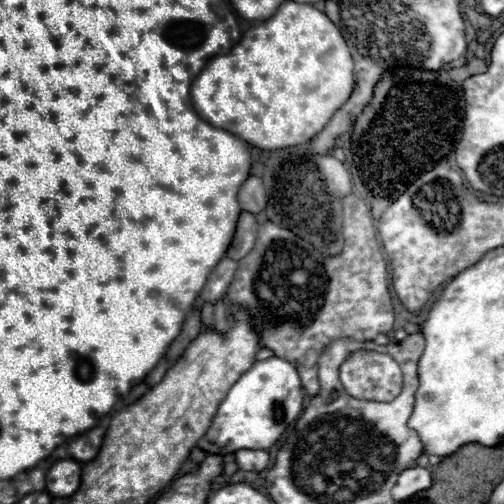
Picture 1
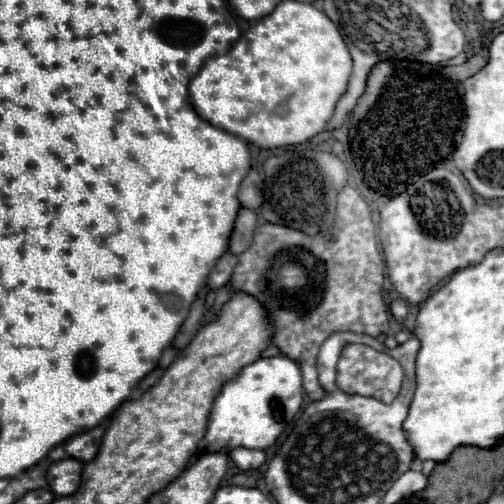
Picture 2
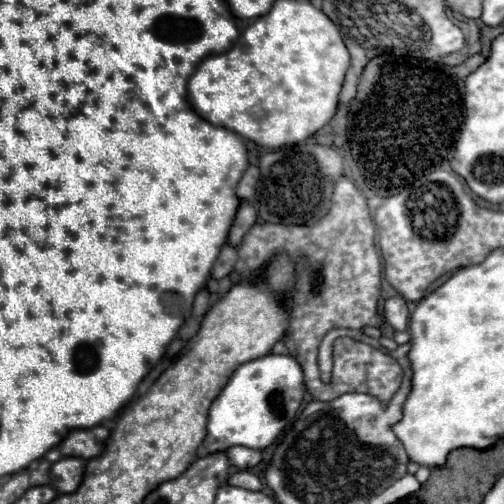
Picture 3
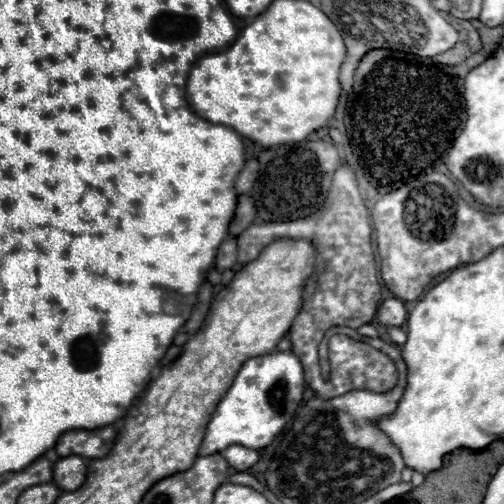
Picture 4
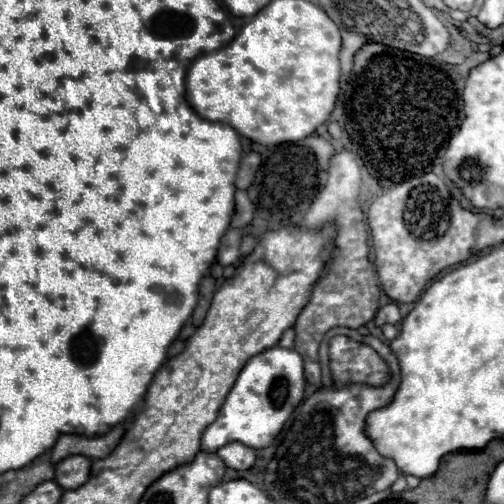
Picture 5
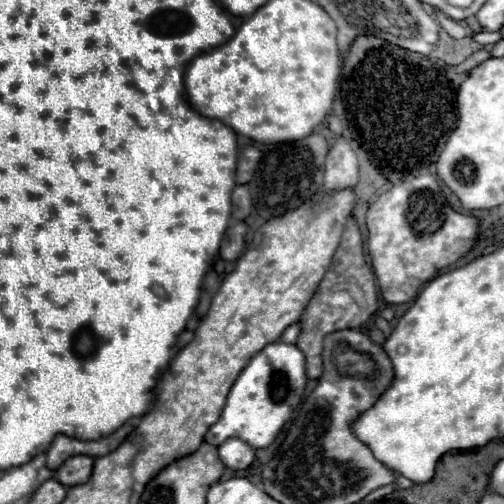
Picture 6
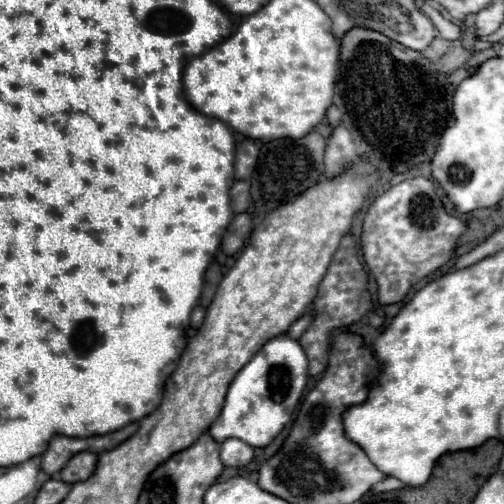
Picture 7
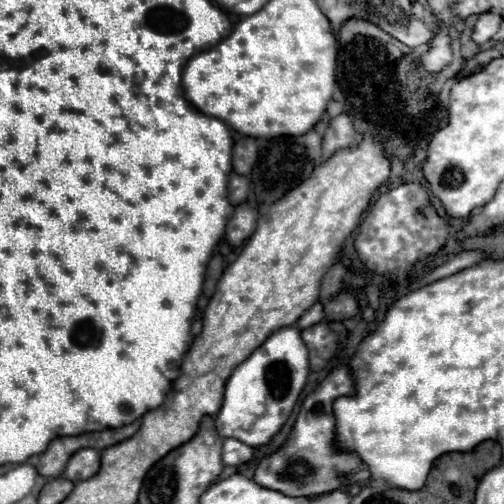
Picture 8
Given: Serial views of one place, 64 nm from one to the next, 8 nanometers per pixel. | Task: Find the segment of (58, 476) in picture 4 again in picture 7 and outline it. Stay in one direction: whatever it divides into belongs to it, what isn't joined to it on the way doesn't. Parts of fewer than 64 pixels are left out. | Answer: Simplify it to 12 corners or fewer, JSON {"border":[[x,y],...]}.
{"border":[[78,452],[60,472],[68,484],[82,482],[96,470],[94,452]]}

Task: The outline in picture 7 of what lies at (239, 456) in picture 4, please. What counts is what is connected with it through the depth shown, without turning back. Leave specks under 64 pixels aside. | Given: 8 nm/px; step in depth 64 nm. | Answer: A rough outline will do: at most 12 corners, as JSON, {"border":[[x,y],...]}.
{"border":[[238,438],[222,442],[224,466],[242,468],[254,448]]}

